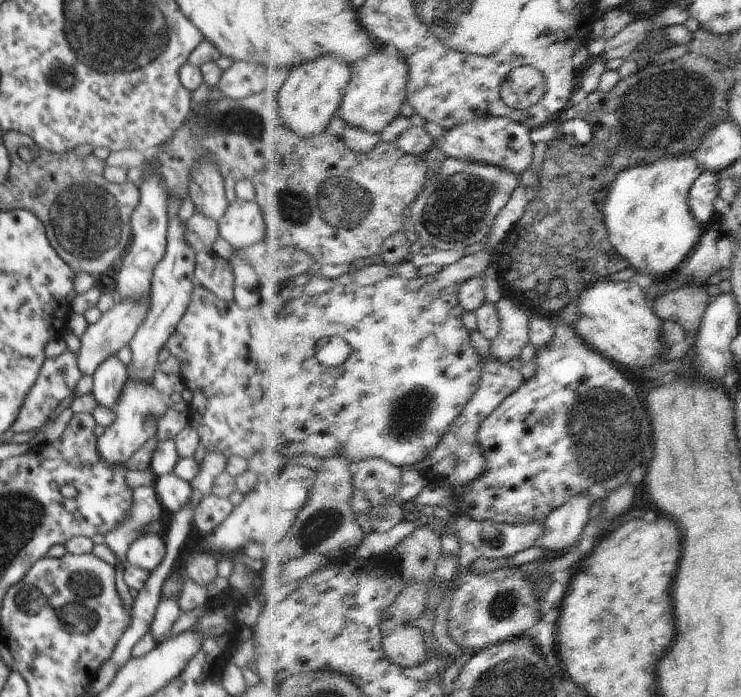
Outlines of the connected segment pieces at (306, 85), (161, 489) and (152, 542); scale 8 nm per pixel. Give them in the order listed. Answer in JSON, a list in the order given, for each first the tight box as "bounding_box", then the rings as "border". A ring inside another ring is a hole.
[{"bounding_box":[275,56,353,138],"border":[[[322,56],[316,62],[286,72],[282,84],[275,91],[275,110],[284,118],[284,127],[297,132],[300,138],[316,138],[328,132],[345,102],[353,74],[353,66],[336,56]]]},{"bounding_box":[155,473,193,512],"border":[[[168,473],[156,476],[155,490],[160,504],[170,512],[178,512],[192,496],[193,487],[189,482],[178,478],[176,474]]]},{"bounding_box":[126,533,166,572],"border":[[[158,533],[146,534],[130,544],[126,561],[151,572],[162,562],[166,551],[165,541]]]}]

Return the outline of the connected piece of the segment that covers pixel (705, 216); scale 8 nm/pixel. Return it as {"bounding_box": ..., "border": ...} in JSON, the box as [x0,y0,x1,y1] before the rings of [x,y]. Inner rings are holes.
{"bounding_box":[690,172,720,227],"border":[[[705,172],[692,187],[690,206],[696,220],[704,227],[710,226],[712,216],[712,198],[720,194],[720,176],[718,173]]]}

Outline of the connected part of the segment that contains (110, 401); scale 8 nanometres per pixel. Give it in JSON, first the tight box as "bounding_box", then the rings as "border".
{"bounding_box":[92,356,127,409],"border":[[[110,356],[92,374],[92,394],[100,406],[113,409],[127,379],[127,366],[118,357]]]}

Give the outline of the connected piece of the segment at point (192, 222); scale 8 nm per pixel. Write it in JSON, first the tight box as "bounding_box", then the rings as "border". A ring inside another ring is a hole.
{"bounding_box":[184,213,219,252],"border":[[[194,213],[184,226],[184,240],[196,252],[211,251],[216,238],[219,237],[218,225],[214,220]]]}

